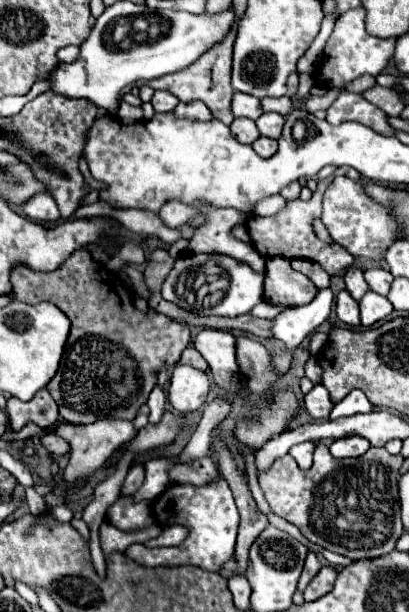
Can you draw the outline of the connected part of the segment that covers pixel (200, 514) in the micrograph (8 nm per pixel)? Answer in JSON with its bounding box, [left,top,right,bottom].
[126,479,238,571]

